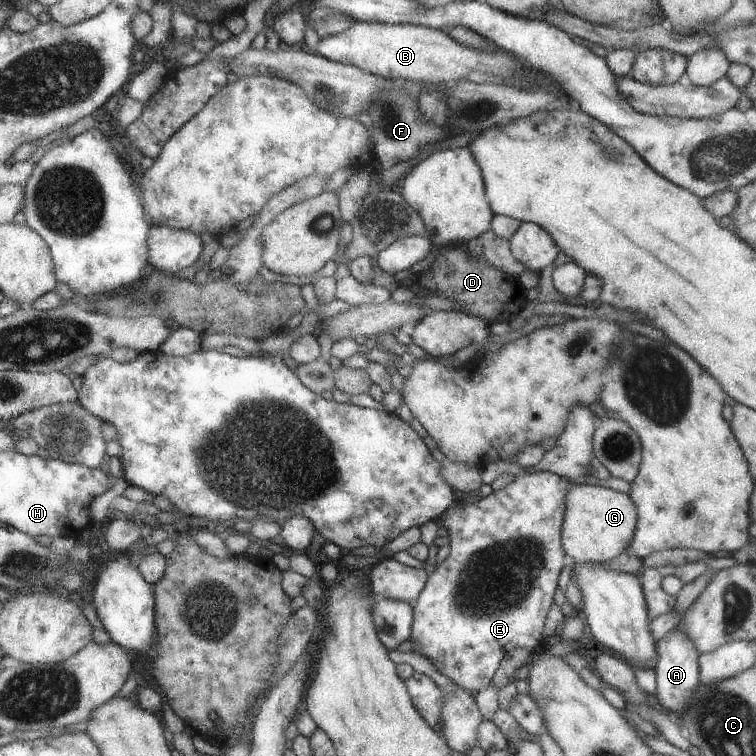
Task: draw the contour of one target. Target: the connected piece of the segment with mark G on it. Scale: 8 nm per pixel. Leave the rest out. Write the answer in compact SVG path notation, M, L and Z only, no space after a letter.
M573 484L564 496L560 543L577 564L602 563L626 550L636 527L637 513L628 493L599 485Z

